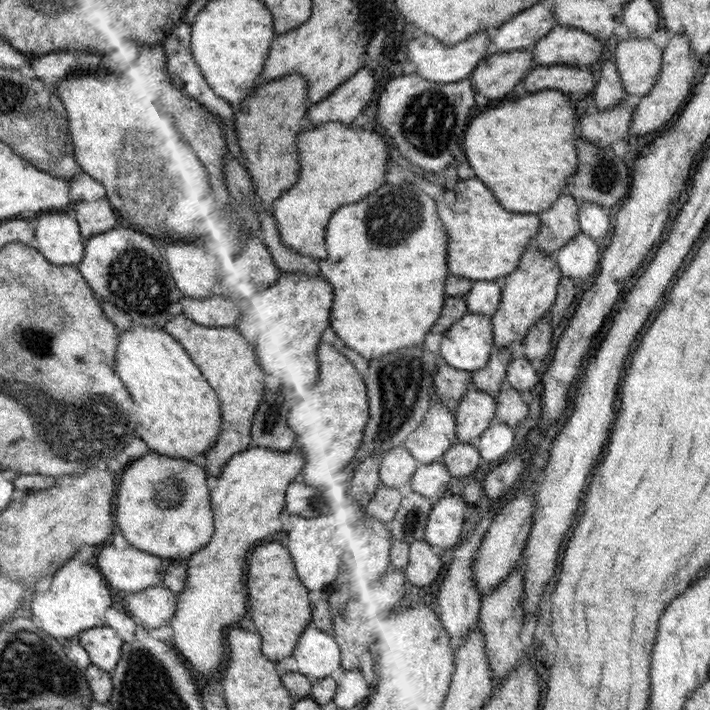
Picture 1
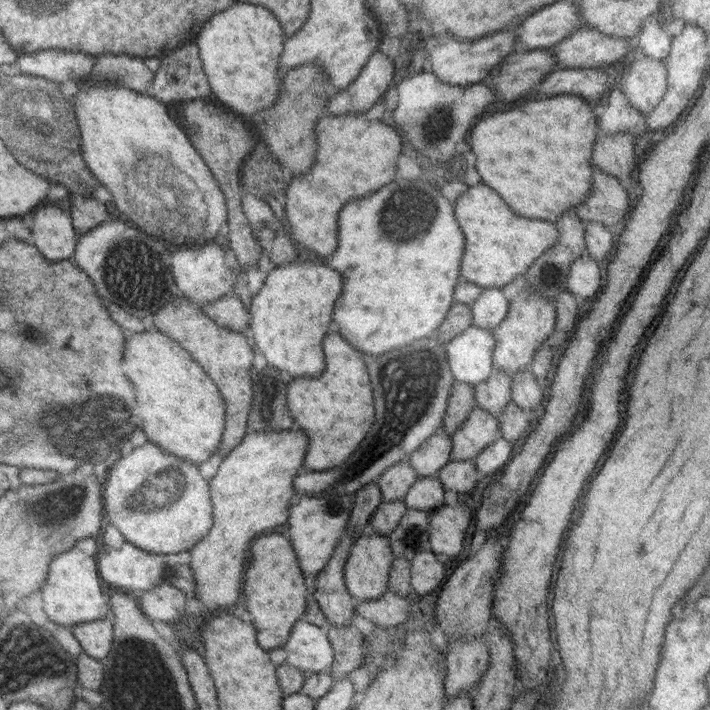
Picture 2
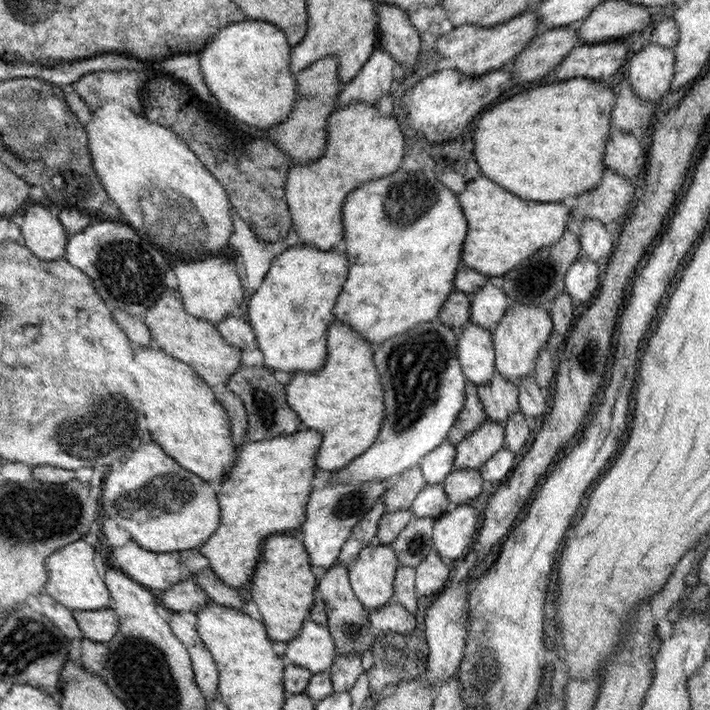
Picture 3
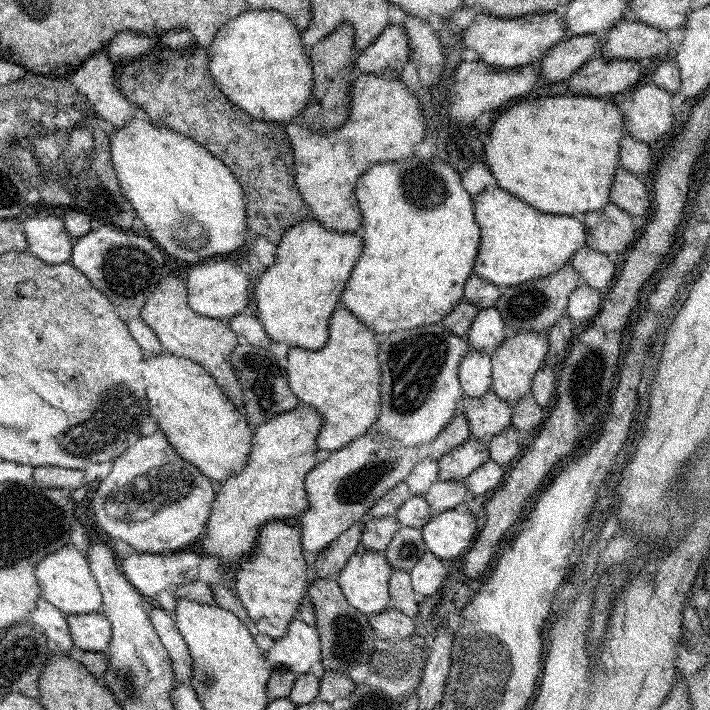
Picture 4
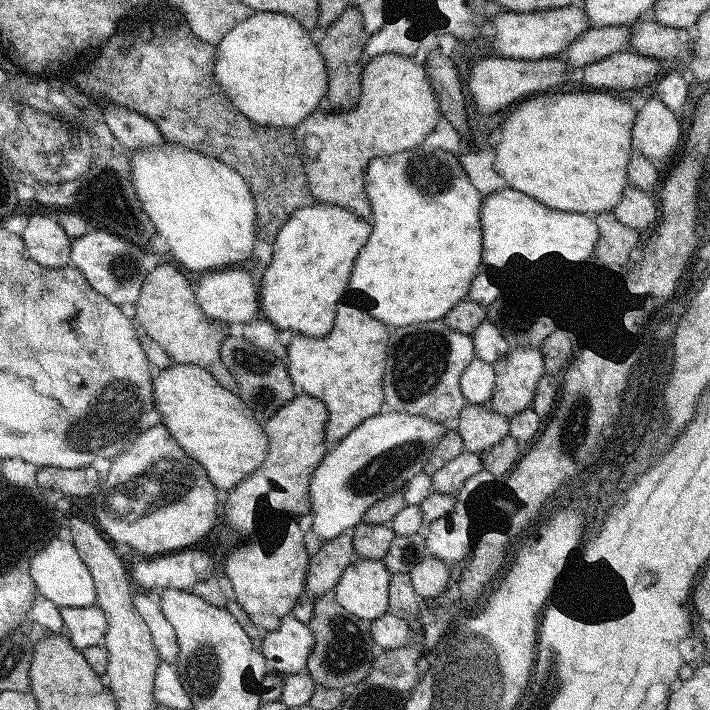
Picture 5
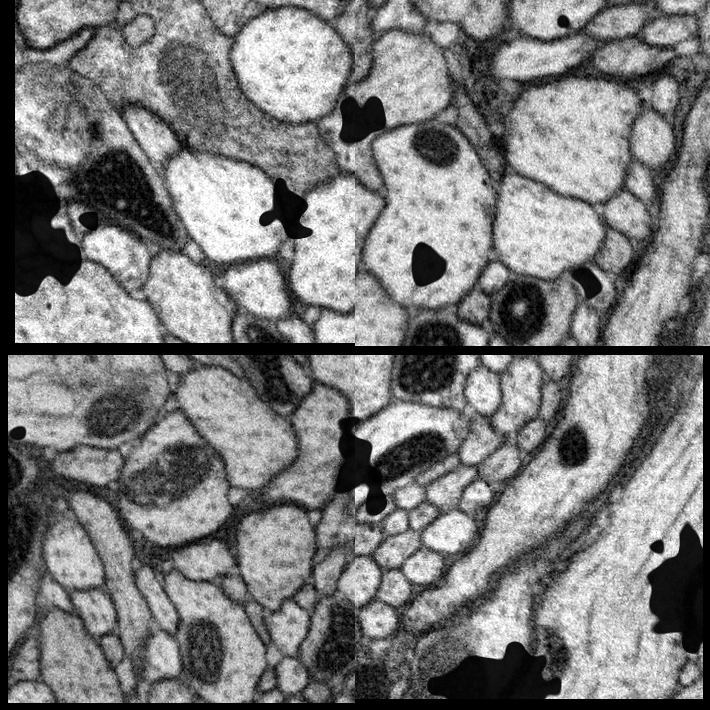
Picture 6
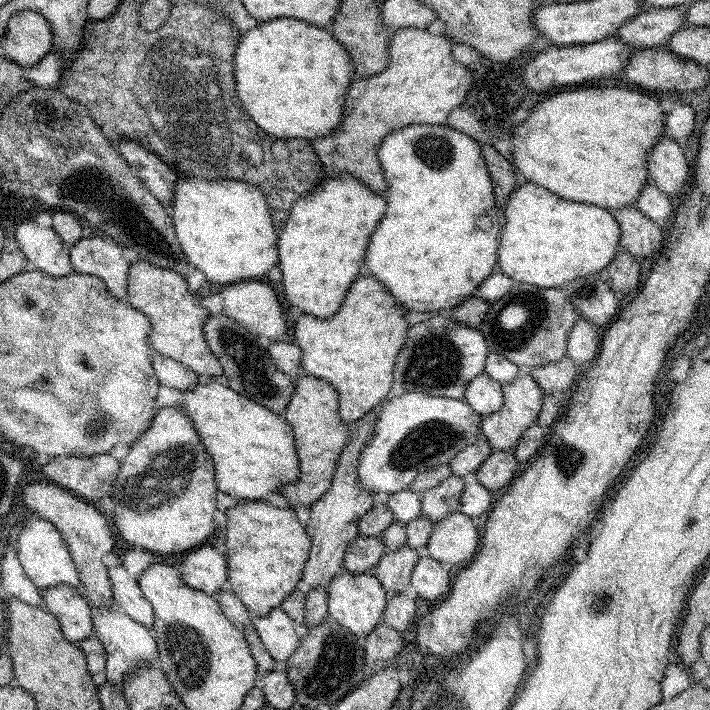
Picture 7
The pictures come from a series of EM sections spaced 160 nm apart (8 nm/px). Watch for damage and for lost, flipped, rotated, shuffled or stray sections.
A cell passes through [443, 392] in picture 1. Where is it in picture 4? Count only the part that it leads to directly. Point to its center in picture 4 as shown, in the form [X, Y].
[458, 433]

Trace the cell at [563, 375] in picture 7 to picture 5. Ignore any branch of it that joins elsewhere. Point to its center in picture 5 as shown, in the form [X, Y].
[557, 349]

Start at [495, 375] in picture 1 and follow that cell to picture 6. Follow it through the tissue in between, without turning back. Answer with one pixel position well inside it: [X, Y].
[482, 442]

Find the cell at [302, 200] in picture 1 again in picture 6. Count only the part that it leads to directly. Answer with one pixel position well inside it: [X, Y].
[410, 83]

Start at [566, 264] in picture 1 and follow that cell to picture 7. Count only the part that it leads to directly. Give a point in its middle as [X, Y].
[583, 343]

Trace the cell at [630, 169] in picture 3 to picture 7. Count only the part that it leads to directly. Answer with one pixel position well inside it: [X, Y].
[641, 237]

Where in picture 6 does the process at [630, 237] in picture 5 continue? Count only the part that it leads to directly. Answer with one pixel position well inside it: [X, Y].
[618, 248]

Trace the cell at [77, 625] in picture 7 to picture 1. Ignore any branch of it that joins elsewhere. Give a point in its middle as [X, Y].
[104, 645]

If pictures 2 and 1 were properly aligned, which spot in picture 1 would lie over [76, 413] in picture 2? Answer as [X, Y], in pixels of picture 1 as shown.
[79, 419]

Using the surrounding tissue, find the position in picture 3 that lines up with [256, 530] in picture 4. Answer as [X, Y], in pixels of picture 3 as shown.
[262, 536]

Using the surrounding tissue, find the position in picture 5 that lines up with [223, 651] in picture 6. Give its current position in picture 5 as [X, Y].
[215, 663]

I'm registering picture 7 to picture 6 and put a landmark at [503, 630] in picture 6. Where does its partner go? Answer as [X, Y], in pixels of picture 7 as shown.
[506, 646]

